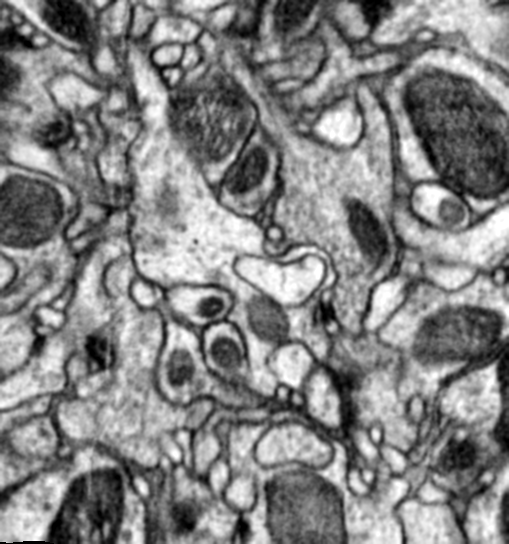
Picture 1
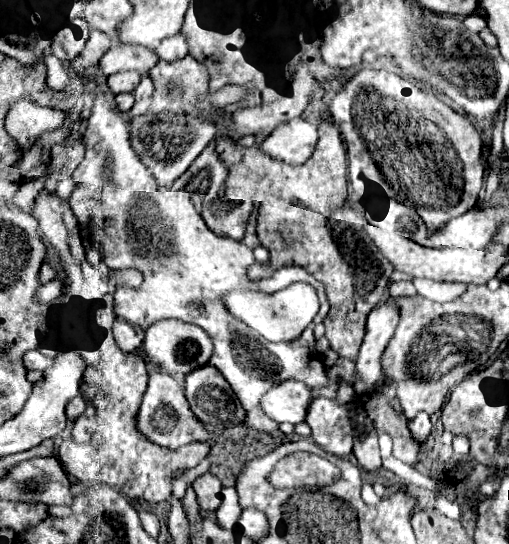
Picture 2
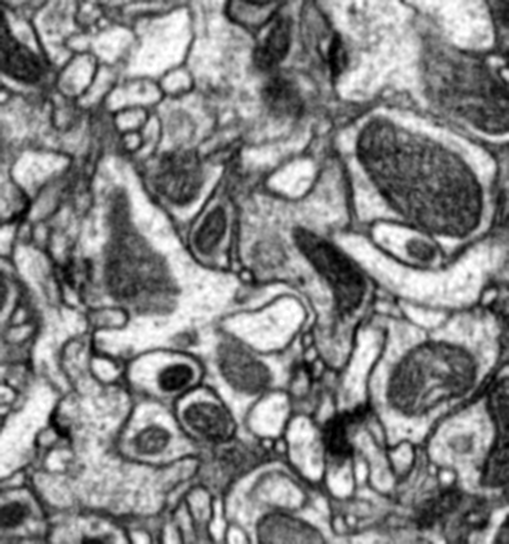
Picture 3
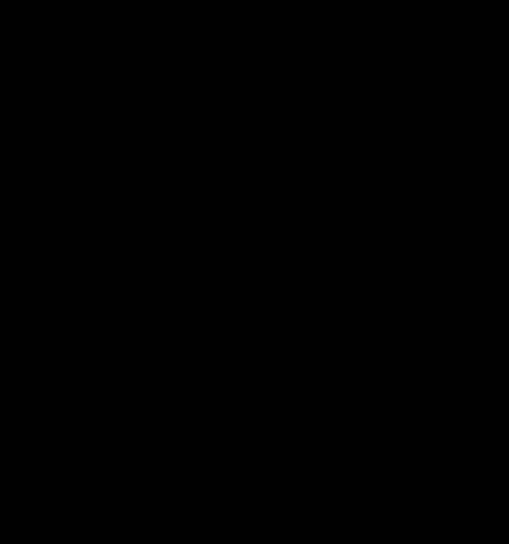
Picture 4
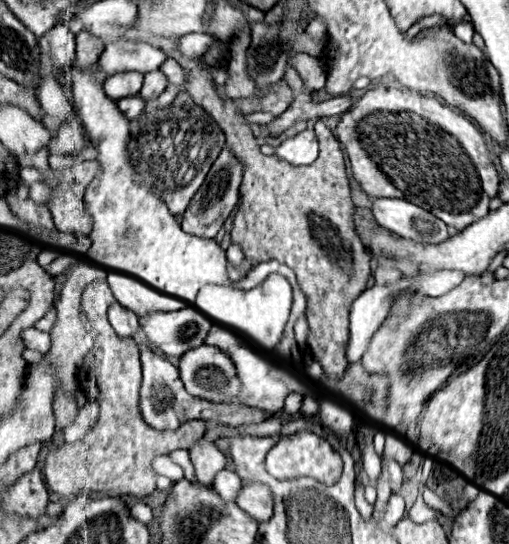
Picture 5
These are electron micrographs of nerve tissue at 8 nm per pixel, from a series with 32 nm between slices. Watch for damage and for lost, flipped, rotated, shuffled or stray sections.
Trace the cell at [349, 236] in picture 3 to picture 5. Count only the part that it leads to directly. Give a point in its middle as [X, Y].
[469, 252]

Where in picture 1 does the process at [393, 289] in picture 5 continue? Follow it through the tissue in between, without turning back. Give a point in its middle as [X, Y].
[389, 295]

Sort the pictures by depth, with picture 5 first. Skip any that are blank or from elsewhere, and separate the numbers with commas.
5, 1, 2, 3

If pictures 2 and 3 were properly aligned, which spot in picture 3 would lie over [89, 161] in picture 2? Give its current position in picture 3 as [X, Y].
[99, 207]

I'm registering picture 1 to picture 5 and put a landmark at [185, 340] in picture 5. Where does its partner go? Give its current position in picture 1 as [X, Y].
[211, 313]

